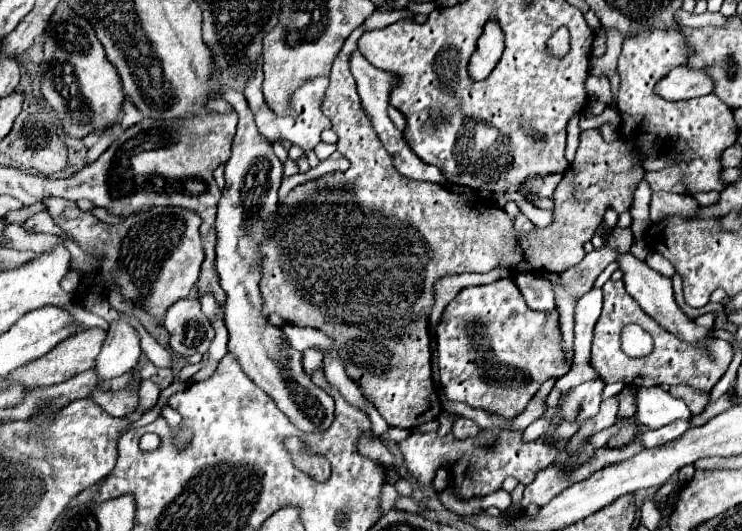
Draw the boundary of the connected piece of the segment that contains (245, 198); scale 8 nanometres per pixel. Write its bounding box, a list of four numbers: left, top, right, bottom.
[216,88,334,432]

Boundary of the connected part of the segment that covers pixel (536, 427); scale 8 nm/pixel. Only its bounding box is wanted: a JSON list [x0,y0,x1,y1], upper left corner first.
[524,418,552,442]

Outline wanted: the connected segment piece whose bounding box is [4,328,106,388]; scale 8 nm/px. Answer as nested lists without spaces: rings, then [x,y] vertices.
[[[88,328],[82,330],[78,334],[74,334],[72,338],[66,338],[64,342],[56,344],[48,354],[44,354],[44,358],[36,358],[16,370],[12,370],[12,374],[8,374],[4,380],[8,384],[20,384],[24,388],[38,388],[38,386],[52,386],[52,384],[60,384],[84,370],[92,368],[92,362],[96,358],[96,354],[100,352],[100,346],[106,338],[106,332],[100,328]]]

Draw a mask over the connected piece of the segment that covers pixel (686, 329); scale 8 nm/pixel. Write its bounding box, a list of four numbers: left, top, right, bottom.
[618,252,712,342]

